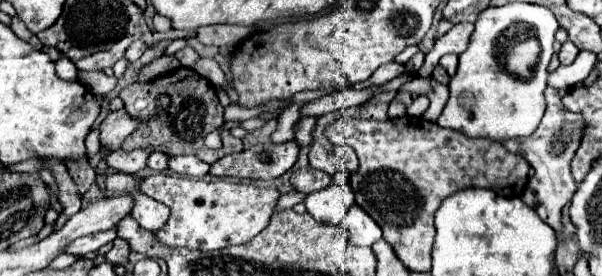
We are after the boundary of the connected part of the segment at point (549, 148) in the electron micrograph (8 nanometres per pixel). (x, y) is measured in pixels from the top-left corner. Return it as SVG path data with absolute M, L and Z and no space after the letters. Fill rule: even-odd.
M548 86L546 94L546 114L540 122L540 126L536 128L536 132L528 138L516 138L512 142L504 142L504 146L520 156L524 156L528 160L528 164L532 164L532 168L536 170L536 174L530 178L524 194L522 194L522 202L528 204L530 208L534 208L538 212L538 216L552 226L556 232L562 230L562 222L560 222L560 210L562 206L572 198L572 194L576 192L576 182L572 178L570 172L570 162L580 146L582 140L582 132L584 132L584 120L580 114L568 112L562 106L562 100L558 96L558 90Z

